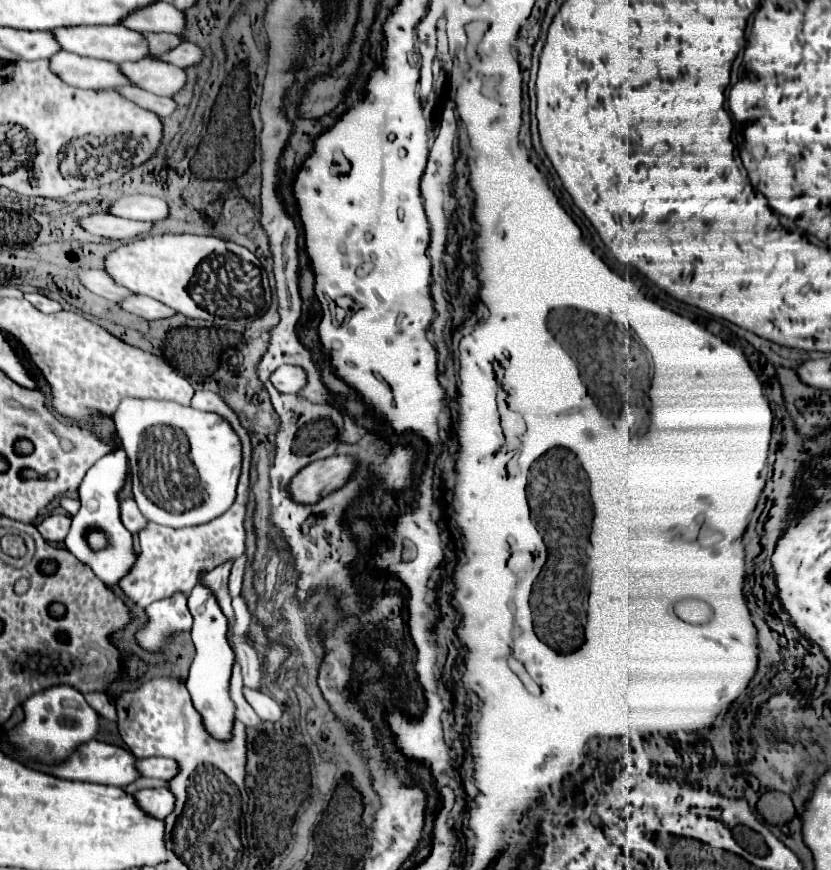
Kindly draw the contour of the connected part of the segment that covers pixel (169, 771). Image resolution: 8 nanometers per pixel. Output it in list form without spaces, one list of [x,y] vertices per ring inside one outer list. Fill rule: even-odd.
[[[136,759],[136,769],[142,777],[172,779],[176,775],[176,761],[172,759]]]

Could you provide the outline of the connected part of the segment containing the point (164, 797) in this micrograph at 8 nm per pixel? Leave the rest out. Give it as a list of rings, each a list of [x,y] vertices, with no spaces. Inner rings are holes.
[[[164,787],[142,789],[142,791],[136,791],[132,797],[134,797],[136,805],[144,813],[150,813],[154,819],[164,819],[172,811],[172,805],[174,805],[172,793],[168,793],[168,789],[164,789]]]

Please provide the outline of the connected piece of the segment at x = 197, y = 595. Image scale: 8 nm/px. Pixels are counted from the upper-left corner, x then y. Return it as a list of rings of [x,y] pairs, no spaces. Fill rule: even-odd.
[[[196,585],[188,597],[188,609],[192,613],[194,625],[192,625],[192,643],[196,647],[196,657],[190,665],[190,675],[186,679],[186,687],[192,695],[192,703],[196,705],[198,713],[204,719],[206,729],[216,737],[216,739],[228,739],[232,731],[232,721],[234,721],[234,705],[230,701],[228,693],[228,681],[232,673],[232,663],[234,663],[234,651],[230,649],[226,641],[226,617],[222,615],[220,607],[216,605],[216,599],[204,585]]]

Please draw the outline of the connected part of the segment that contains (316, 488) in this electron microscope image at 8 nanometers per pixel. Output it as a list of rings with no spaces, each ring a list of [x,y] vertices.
[[[334,455],[320,461],[312,461],[312,465],[302,467],[292,477],[288,493],[296,503],[316,503],[320,497],[326,497],[330,491],[342,487],[352,475],[354,467],[356,461],[346,455]]]

